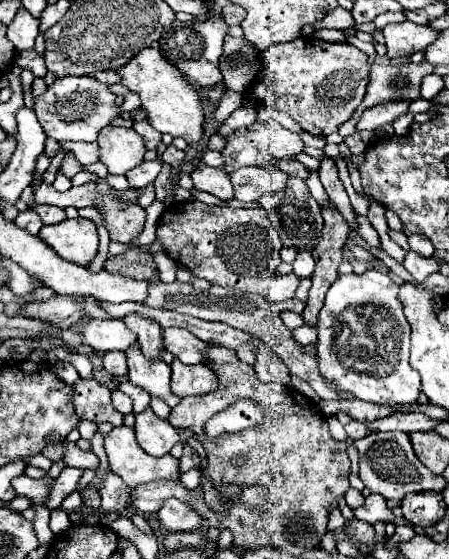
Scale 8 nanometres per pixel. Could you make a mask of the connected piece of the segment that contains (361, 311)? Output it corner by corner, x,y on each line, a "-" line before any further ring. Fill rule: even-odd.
375,269
363,275
339,275
329,289
319,321
319,363
321,375
335,389
351,391
357,399
379,405
415,403
421,379
409,367
411,329
397,293
399,285

